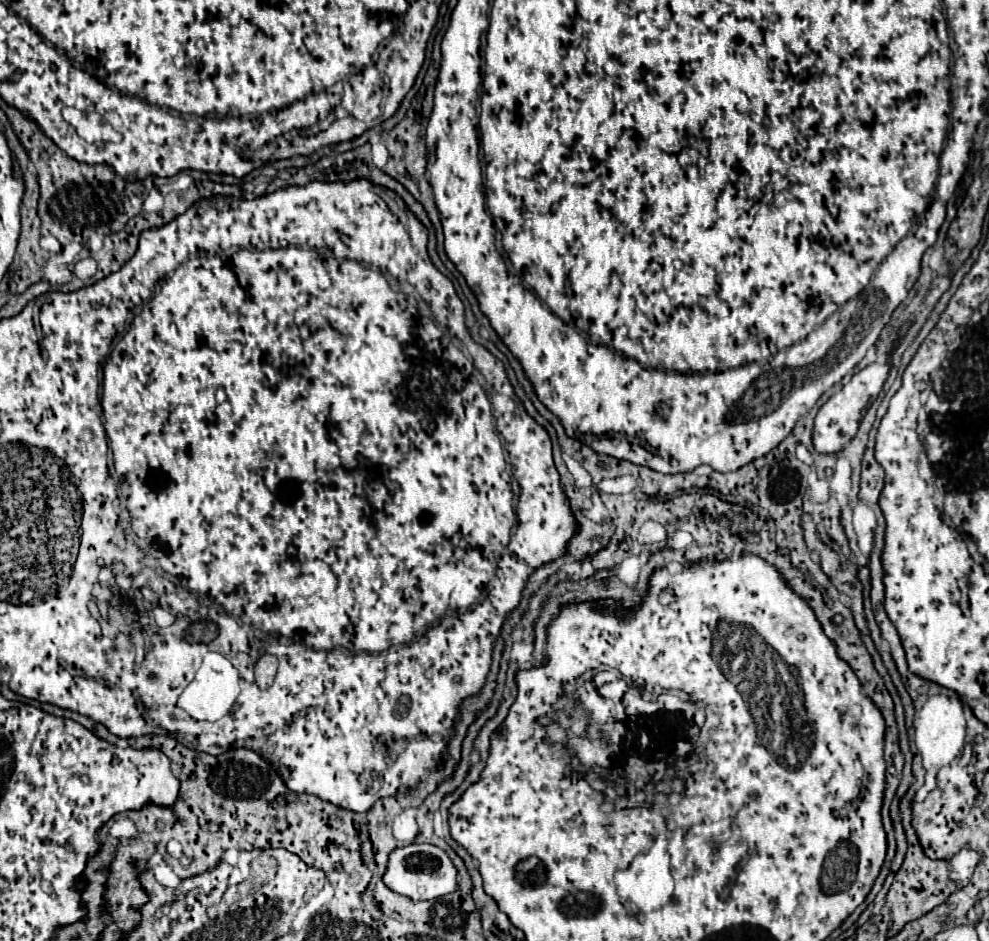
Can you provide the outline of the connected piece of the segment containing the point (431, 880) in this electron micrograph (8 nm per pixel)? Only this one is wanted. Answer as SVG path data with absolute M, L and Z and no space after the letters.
M411 844L391 852L383 882L411 900L433 900L457 890L457 868L441 848L433 844Z

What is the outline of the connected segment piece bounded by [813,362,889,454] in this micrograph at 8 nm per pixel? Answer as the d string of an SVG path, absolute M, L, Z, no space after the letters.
M889 362L869 364L861 372L853 374L853 378L819 408L815 416L815 428L813 428L813 446L819 454L837 454L847 448L851 438L857 434L865 408L869 408L869 404L879 396L887 376L889 376Z

